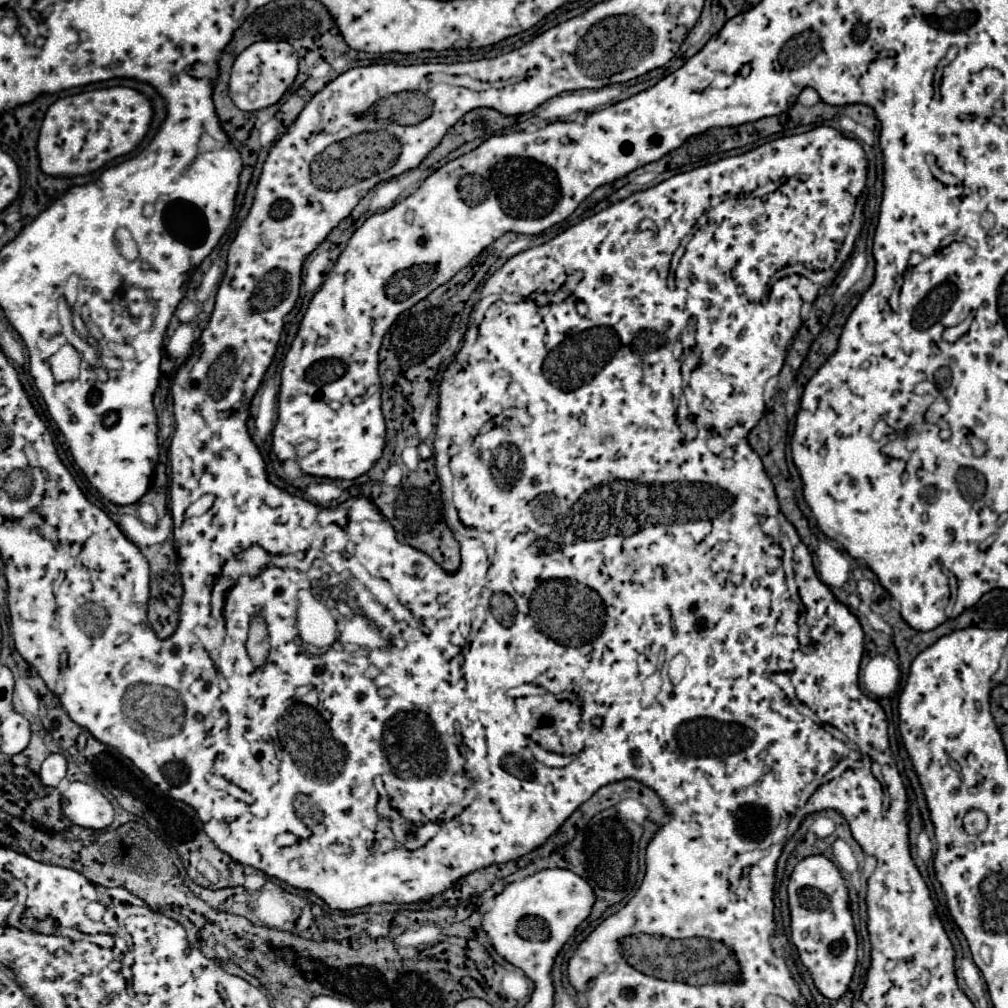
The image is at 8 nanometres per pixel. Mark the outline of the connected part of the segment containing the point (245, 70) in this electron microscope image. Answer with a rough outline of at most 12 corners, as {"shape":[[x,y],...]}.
{"shape":[[259,41],[233,63],[243,111],[277,103],[297,77],[285,41]]}

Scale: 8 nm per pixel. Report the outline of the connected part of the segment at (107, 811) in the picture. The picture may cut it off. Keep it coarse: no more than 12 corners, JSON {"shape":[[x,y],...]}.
{"shape":[[73,781],[62,812],[71,823],[105,829],[113,805],[91,785]]}

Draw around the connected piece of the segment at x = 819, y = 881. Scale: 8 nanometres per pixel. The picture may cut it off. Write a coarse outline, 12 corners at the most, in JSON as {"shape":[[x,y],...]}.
{"shape":[[823,855],[789,877],[791,941],[817,991],[857,965],[849,893]]}

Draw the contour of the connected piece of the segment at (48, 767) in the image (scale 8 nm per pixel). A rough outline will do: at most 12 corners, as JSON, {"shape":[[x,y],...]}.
{"shape":[[63,755],[47,757],[41,765],[41,783],[57,787],[67,773]]}

